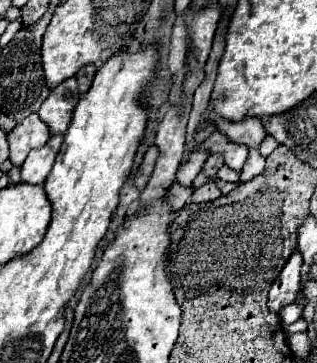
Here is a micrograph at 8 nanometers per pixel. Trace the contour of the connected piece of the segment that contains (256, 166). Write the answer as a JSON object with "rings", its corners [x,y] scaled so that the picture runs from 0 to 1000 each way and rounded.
{"rings":[[[795,408],[795,413],[789,413],[789,435],[782,435],[782,446],[770,452],[770,468],[763,468],[763,479],[757,479],[757,501],[782,501],[789,490],[814,485],[826,468],[833,468],[833,435],[820,430],[820,419],[814,419],[808,408]]]}

